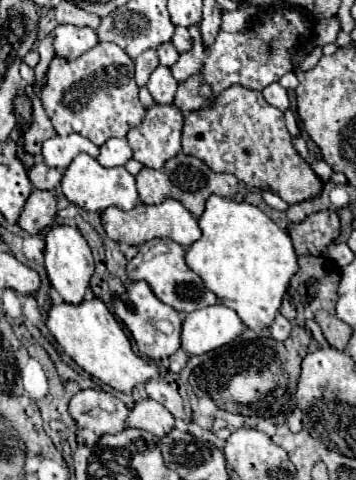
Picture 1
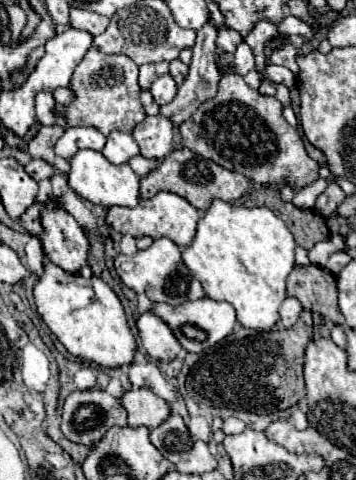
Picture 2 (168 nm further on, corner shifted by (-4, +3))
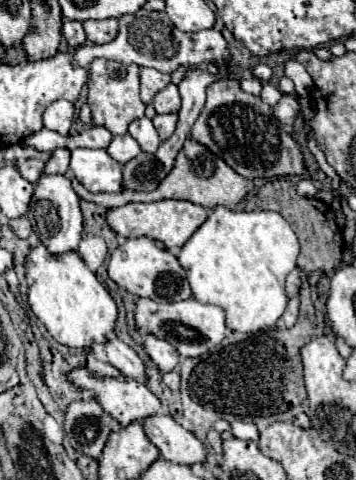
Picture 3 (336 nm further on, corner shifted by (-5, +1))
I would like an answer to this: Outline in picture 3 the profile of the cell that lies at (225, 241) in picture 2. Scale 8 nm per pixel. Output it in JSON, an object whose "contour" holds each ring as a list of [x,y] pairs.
{"contour":[[[224,206],[214,208],[206,222],[190,236],[178,254],[180,266],[188,274],[192,294],[202,304],[216,304],[226,312],[226,334],[219,344],[219,350],[240,342],[253,334],[274,326],[286,310],[286,276],[296,268],[296,258],[300,252],[298,236],[292,226],[278,212],[234,212]]]}

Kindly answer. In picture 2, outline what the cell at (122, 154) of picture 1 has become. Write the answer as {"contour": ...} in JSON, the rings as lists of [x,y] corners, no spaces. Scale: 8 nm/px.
{"contour":[[[111,132],[107,136],[107,144],[101,152],[111,164],[125,164],[129,162],[133,156],[139,154],[139,146],[133,140],[131,134],[123,134],[123,132]]]}

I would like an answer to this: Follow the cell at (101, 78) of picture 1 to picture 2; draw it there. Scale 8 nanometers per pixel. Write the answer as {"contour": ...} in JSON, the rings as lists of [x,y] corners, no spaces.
{"contour":[[[91,48],[81,64],[73,72],[73,80],[69,90],[73,92],[73,102],[65,106],[65,120],[69,128],[75,126],[91,126],[97,128],[101,134],[109,136],[109,132],[119,130],[119,132],[133,132],[133,128],[147,116],[141,102],[139,94],[141,88],[137,84],[137,74],[139,66],[129,60],[125,54],[103,54],[97,48]]]}

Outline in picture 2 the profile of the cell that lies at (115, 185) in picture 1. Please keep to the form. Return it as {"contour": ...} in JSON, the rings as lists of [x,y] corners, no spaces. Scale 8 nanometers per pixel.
{"contour":[[[79,150],[71,158],[69,186],[85,200],[99,204],[103,208],[111,206],[127,206],[133,208],[139,202],[139,176],[129,168],[129,164],[115,166],[101,152],[95,150]]]}

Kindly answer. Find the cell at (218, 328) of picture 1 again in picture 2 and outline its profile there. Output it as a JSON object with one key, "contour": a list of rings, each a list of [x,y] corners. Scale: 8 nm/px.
{"contour":[[[201,298],[195,302],[185,302],[181,306],[169,306],[169,304],[155,304],[153,312],[163,318],[169,328],[173,330],[175,338],[187,352],[201,352],[223,340],[233,332],[235,326],[235,308],[227,302],[217,302],[211,298]]]}

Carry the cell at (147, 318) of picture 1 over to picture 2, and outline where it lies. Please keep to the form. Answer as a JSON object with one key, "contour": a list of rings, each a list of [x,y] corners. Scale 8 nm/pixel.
{"contour":[[[151,310],[137,316],[137,330],[143,348],[153,360],[173,360],[181,352],[181,344],[173,336],[169,324],[165,324],[165,320],[161,320]]]}

